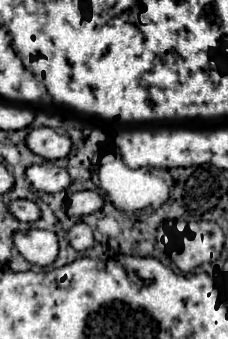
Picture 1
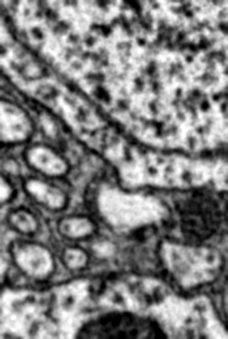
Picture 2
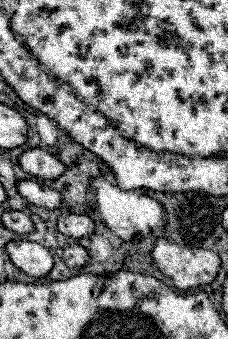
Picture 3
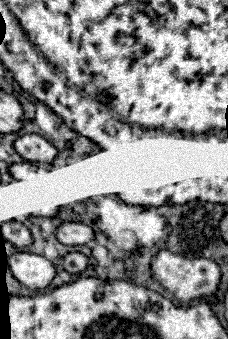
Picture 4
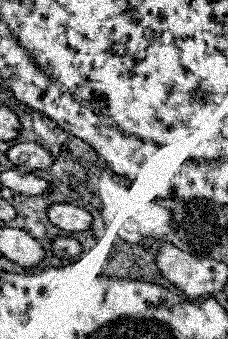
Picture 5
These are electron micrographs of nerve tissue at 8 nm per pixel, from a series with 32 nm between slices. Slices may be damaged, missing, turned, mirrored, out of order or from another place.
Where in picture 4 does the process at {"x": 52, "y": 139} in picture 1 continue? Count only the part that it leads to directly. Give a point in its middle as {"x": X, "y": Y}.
{"x": 35, "y": 148}

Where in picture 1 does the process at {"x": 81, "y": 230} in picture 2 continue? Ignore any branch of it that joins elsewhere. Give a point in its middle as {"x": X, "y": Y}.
{"x": 79, "y": 204}

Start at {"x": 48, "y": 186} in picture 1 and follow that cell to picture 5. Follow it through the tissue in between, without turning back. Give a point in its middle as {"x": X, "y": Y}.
{"x": 19, "y": 179}

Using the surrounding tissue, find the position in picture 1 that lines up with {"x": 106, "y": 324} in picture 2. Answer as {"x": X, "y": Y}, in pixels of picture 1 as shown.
{"x": 106, "y": 308}

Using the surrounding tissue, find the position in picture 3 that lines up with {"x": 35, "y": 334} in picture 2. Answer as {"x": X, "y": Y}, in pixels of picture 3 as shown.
{"x": 36, "y": 330}

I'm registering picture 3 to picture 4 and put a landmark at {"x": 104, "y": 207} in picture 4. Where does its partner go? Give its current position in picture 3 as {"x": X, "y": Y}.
{"x": 102, "y": 194}

